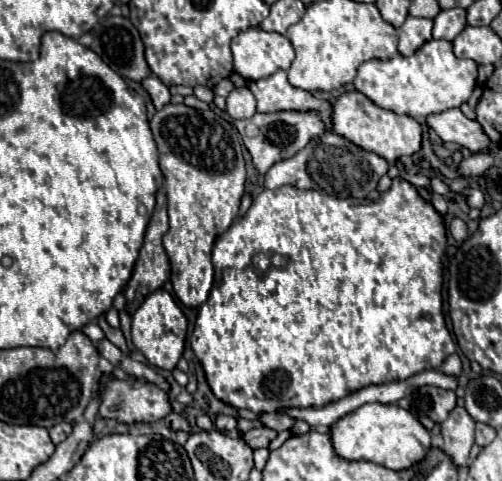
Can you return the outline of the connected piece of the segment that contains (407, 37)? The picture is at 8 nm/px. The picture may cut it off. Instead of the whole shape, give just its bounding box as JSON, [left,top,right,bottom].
[398,16,433,56]

